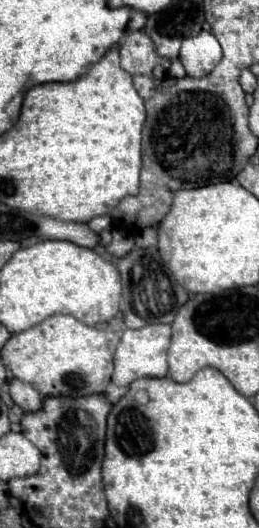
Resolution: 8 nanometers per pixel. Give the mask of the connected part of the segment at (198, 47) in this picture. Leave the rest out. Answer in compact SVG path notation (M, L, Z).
M201 31L199 35L185 37L179 59L189 77L203 77L219 63L221 45L213 33Z

